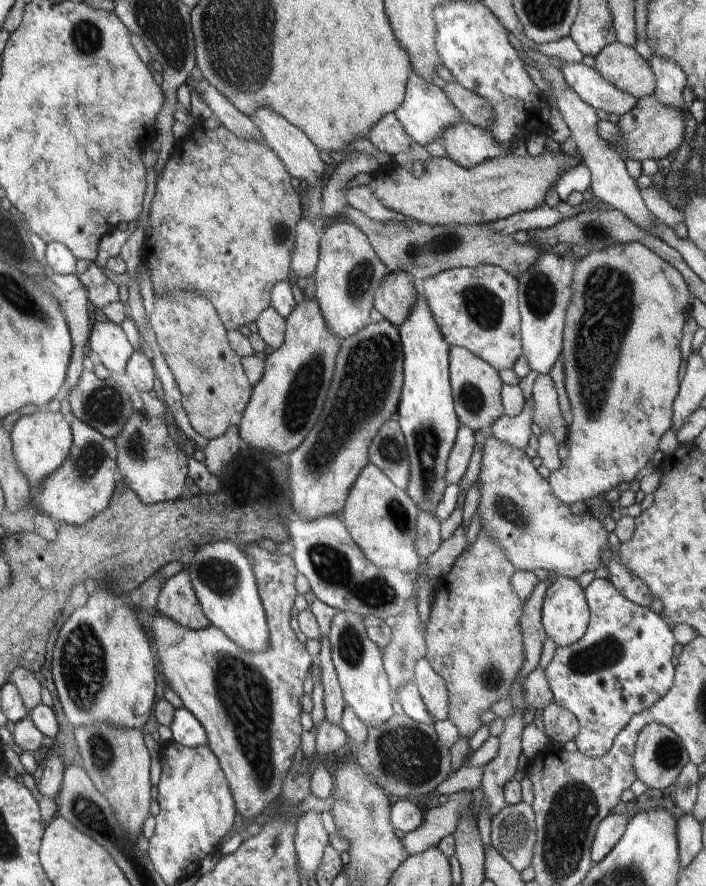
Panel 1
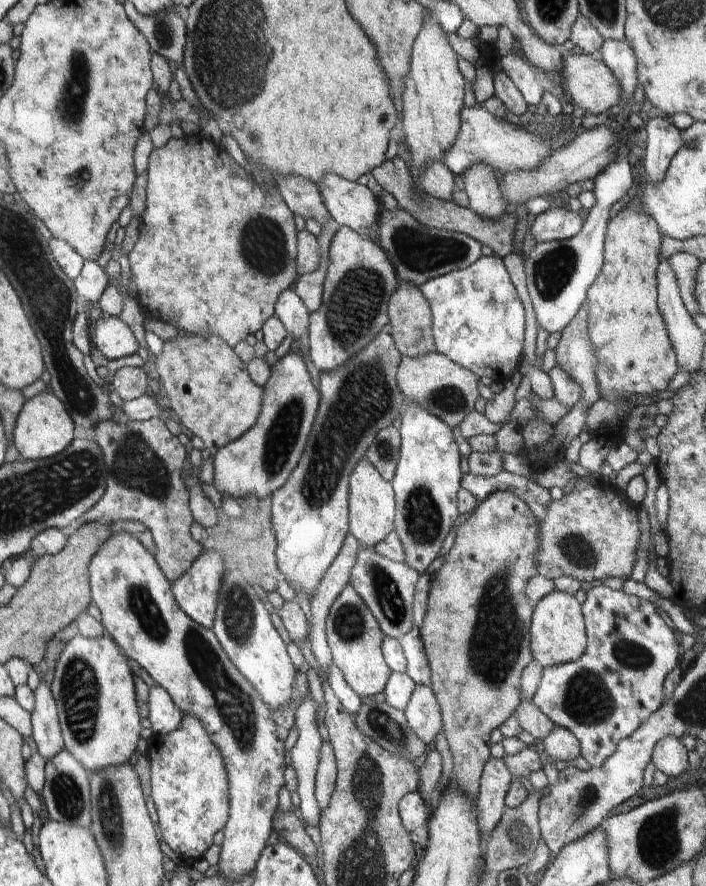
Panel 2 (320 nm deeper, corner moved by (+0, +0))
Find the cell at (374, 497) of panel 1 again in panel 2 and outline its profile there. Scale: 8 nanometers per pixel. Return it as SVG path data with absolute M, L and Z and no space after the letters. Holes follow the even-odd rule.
M362 457L349 478L349 533L364 547L373 548L394 531L395 492L391 482L384 480L376 467Z

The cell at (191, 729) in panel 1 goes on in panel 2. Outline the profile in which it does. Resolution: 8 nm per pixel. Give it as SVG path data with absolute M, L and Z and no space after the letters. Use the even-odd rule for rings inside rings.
M152 685L148 695L148 718L153 735L165 735L178 728L181 710L160 685Z

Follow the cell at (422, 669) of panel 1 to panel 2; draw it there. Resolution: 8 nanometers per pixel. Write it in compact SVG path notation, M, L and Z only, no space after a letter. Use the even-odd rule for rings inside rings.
M415 685L403 711L408 726L425 745L434 742L443 729L441 708L430 687Z

